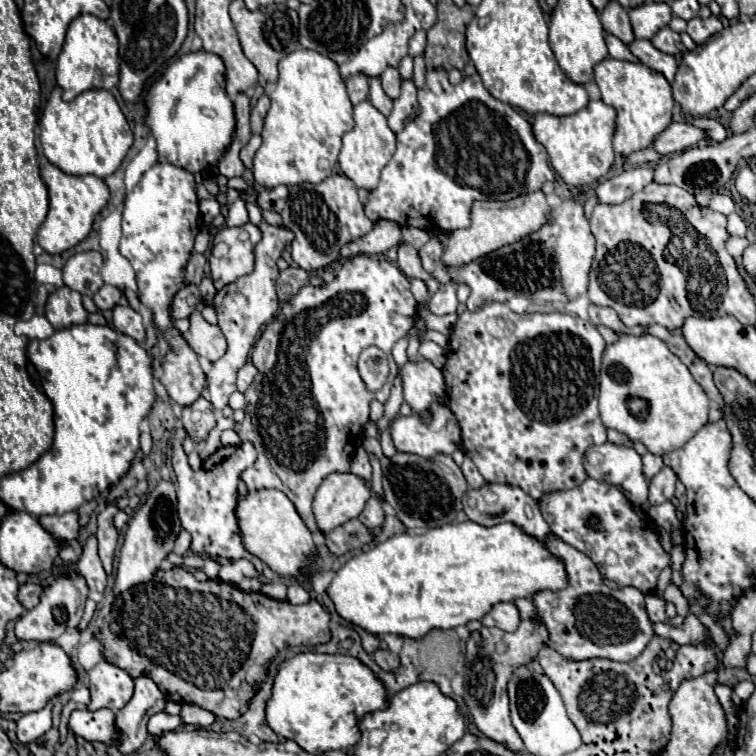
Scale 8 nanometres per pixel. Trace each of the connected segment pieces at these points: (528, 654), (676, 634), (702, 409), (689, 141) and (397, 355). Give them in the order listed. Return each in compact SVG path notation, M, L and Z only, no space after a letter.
M522 620L516 632L504 632L500 628L486 628L482 626L478 632L474 632L466 642L466 670L464 670L464 702L470 712L470 718L474 726L490 740L508 746L514 754L524 750L524 742L518 734L512 732L510 726L510 712L508 712L508 694L506 694L506 682L512 674L512 670L520 664L528 664L532 658L536 658L538 650L546 644L548 632L542 622L538 620Z
M686 616L684 626L680 628L672 628L668 624L654 624L654 634L660 638L668 638L676 644L700 644L706 638L706 630L704 626L698 622L696 616Z
M620 332L616 342L606 344L602 356L598 400L604 426L626 434L634 442L642 442L652 454L666 454L688 442L688 438L692 438L696 430L700 430L708 422L708 408L710 408L708 396L704 394L702 386L692 378L688 368L668 350L668 346L660 338L652 334L634 336Z
M672 122L666 130L662 130L654 142L652 148L660 154L660 156L668 156L674 152L682 152L686 148L696 146L702 138L706 138L706 134L692 126L692 124L684 124L684 122Z
M416 327L412 328L408 332L408 334L400 340L400 342L396 342L396 346L394 346L394 352L392 352L392 356L394 356L394 360L396 360L396 364L398 364L398 370L400 370L400 366L408 360L408 354L406 354L406 348L408 348L408 343L414 334L416 334Z

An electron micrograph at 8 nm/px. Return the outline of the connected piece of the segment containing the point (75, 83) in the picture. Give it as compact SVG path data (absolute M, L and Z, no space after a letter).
M92 14L78 16L66 32L66 42L56 64L56 80L64 90L62 98L74 100L86 90L112 90L118 84L118 72L118 38L114 30Z

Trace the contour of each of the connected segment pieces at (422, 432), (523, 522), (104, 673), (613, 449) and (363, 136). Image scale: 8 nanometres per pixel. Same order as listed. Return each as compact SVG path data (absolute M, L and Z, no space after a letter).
M436 400L430 406L430 422L416 418L416 414L410 416L398 416L390 424L390 434L392 442L398 452L408 452L408 454L418 454L422 458L434 458L436 454L452 454L460 446L460 426L456 422L456 416L452 410L444 404L444 400Z
M484 484L478 490L468 490L464 498L464 512L468 520L480 524L480 526L496 526L502 522L512 522L524 530L524 534L532 534L532 538L544 538L550 528L544 522L536 500L532 500L524 490L510 486L510 484Z
M104 660L98 662L88 672L88 678L90 678L88 710L98 710L98 708L120 710L130 702L134 694L132 678L118 666L112 666L110 662Z
M590 446L584 454L584 470L594 480L616 482L626 498L646 516L648 510L648 486L642 474L642 458L634 448L614 446Z
M368 100L354 106L354 122L356 126L350 132L346 132L342 138L342 150L340 150L338 162L340 162L342 172L348 178L352 178L358 188L372 190L380 180L382 168L388 164L390 156L394 154L396 138L394 138L394 132L386 124L386 116L380 114L380 110L376 110L372 102Z

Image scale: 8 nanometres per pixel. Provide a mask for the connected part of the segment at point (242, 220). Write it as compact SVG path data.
M236 198L236 202L230 206L228 210L228 218L226 218L226 226L242 226L248 222L248 212L244 206L242 198Z

